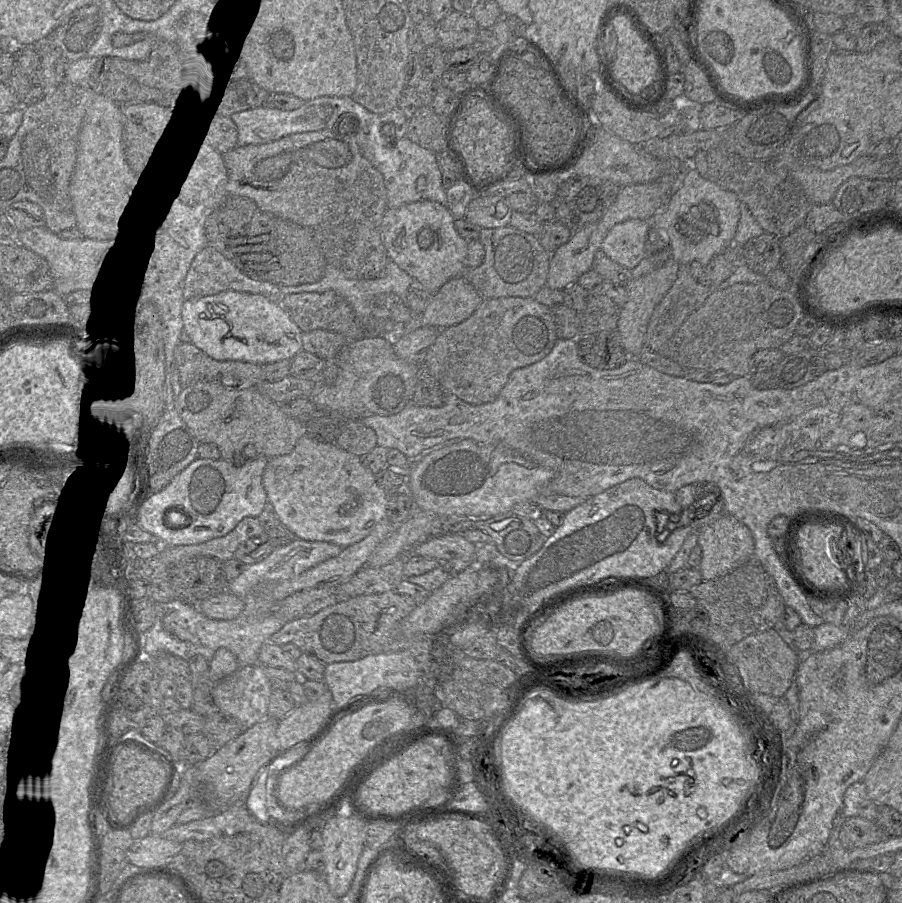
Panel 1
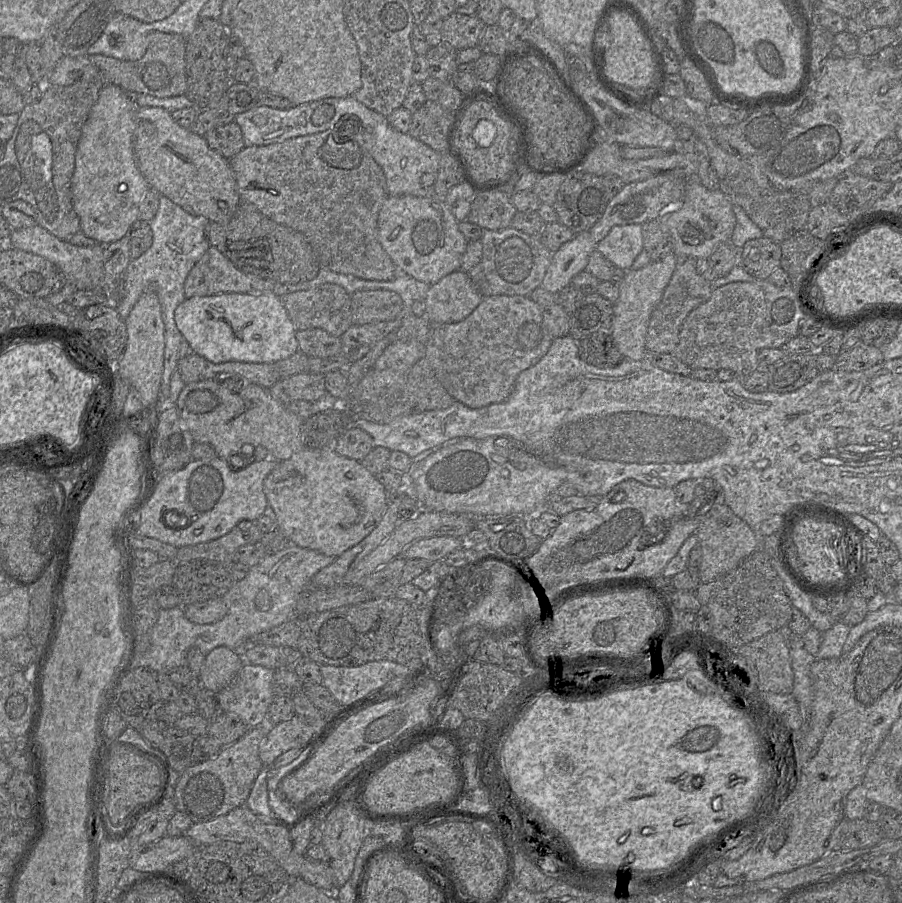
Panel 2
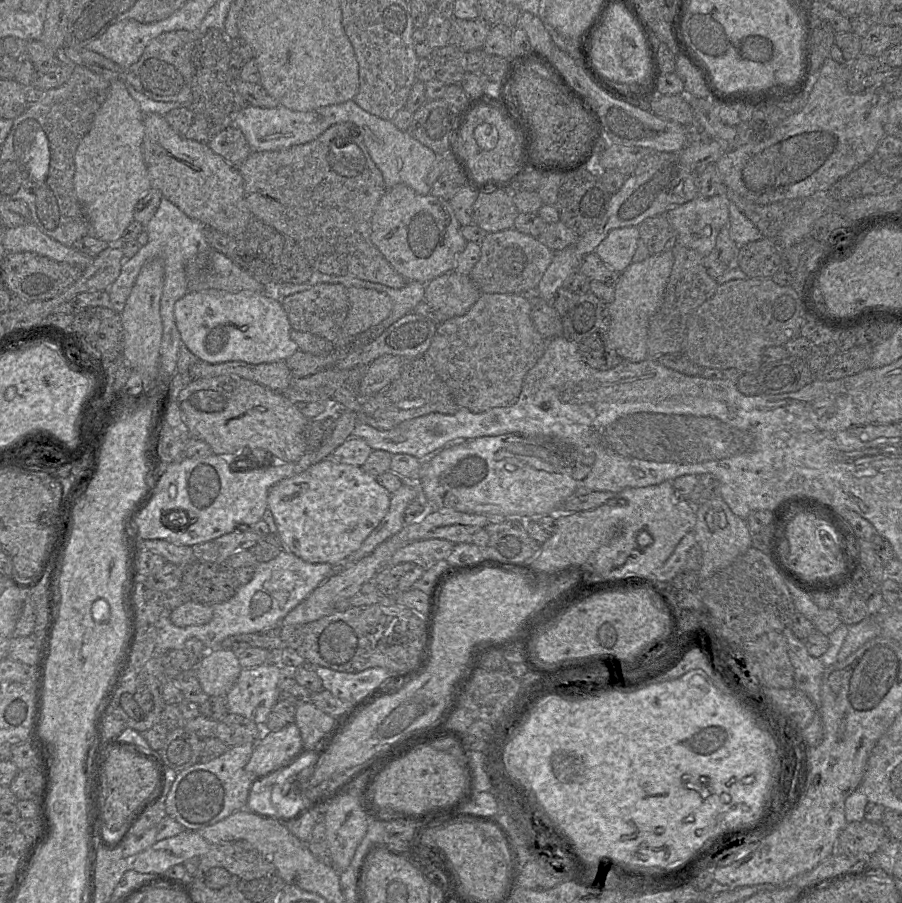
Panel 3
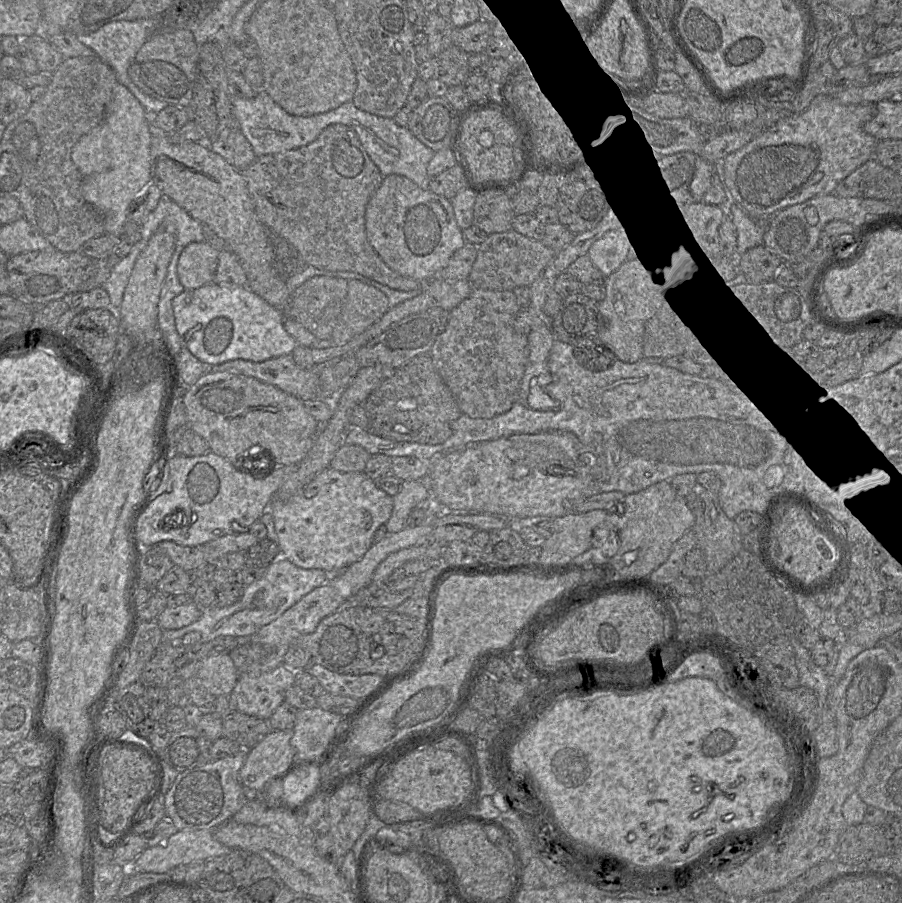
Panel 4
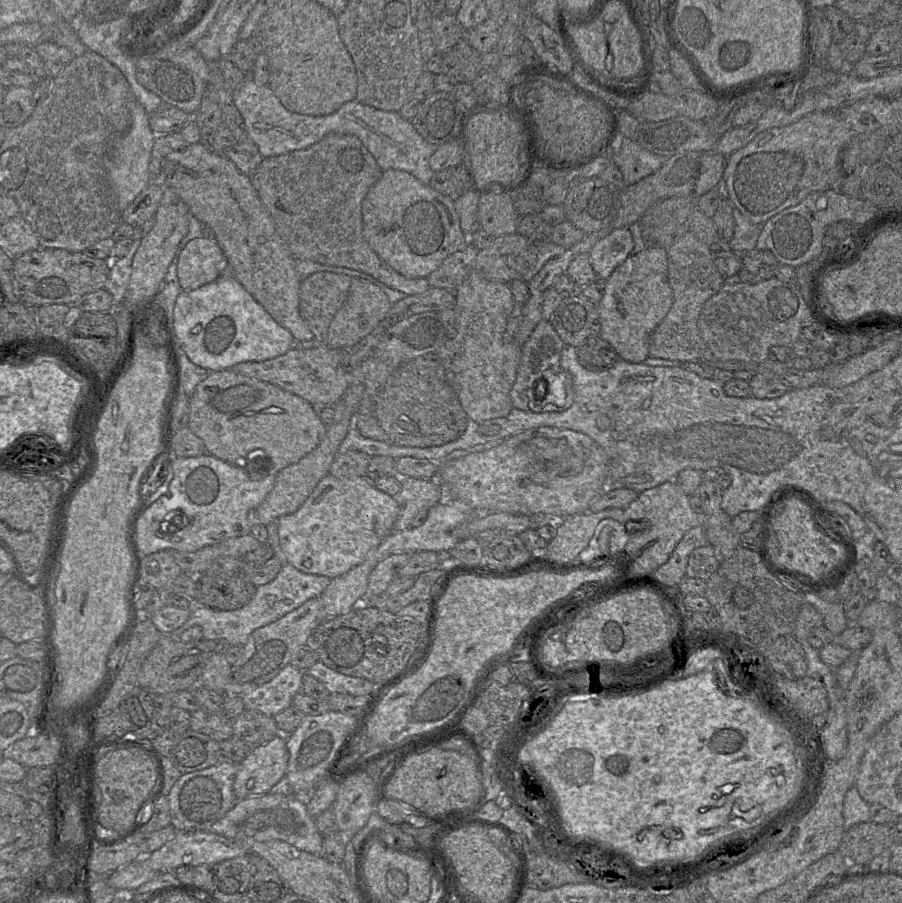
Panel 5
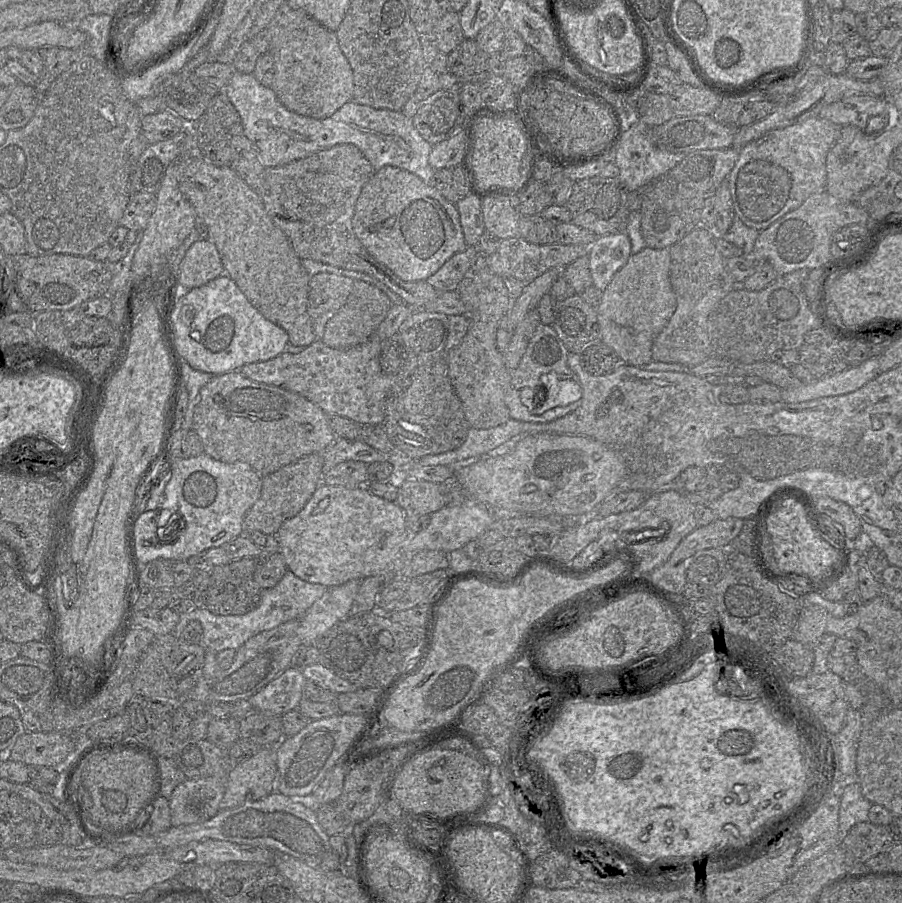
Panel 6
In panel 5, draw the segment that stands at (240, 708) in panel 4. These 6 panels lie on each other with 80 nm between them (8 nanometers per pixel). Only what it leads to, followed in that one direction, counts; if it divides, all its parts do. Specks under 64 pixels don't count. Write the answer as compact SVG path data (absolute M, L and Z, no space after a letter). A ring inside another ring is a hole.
M288 664L271 681L241 697L245 710L255 710L275 716L292 705L293 697L301 691L304 671Z

